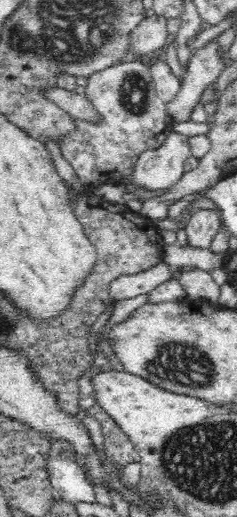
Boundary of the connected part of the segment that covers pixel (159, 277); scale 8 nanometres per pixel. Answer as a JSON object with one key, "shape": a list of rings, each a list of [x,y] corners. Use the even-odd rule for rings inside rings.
{"shape":[[[163,261],[143,272],[117,277],[109,286],[109,293],[117,301],[145,296],[157,286],[173,280],[174,270]]]}

